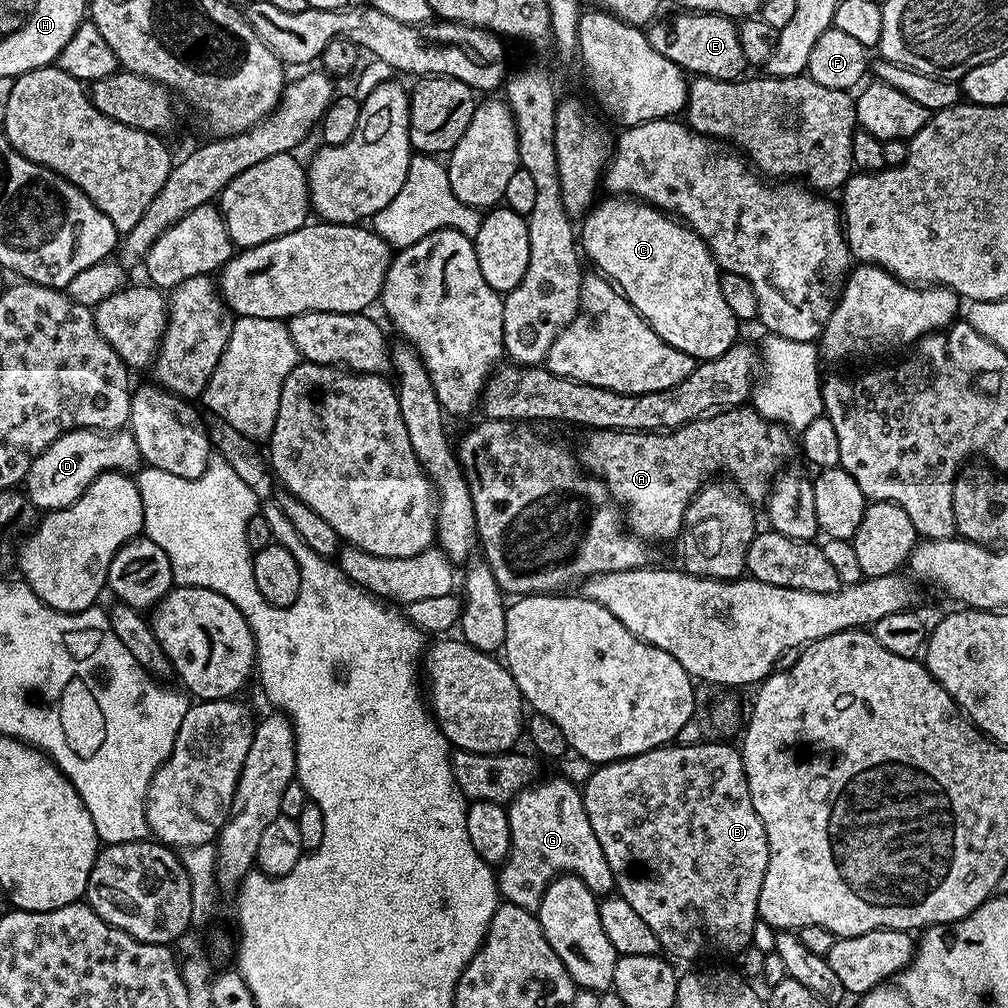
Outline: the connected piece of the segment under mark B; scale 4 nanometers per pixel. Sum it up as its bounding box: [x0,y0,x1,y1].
[582,742,768,960]

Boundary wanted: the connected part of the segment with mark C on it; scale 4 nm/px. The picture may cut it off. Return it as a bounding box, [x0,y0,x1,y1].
[578,194,738,361]

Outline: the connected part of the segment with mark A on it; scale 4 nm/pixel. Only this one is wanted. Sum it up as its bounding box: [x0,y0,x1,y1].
[582,406,798,542]

